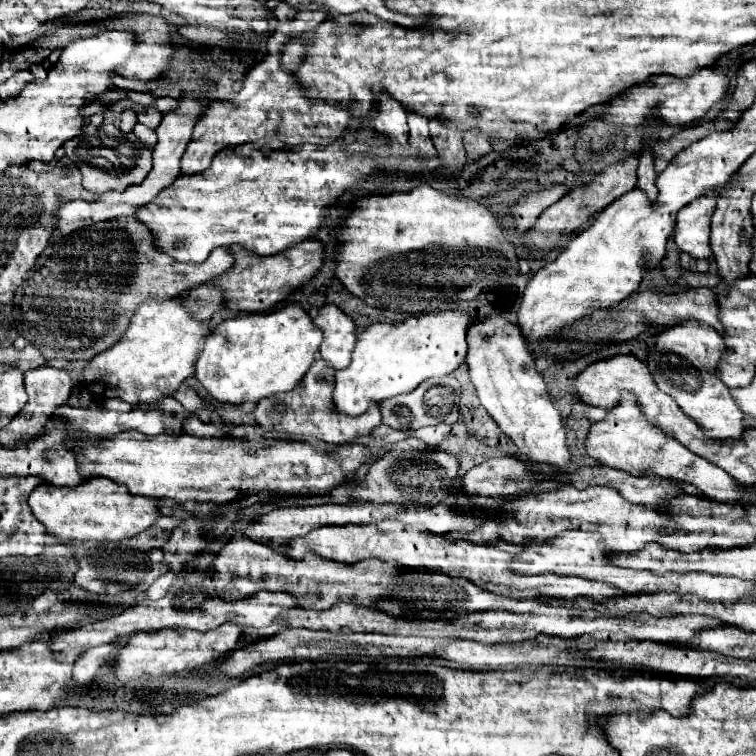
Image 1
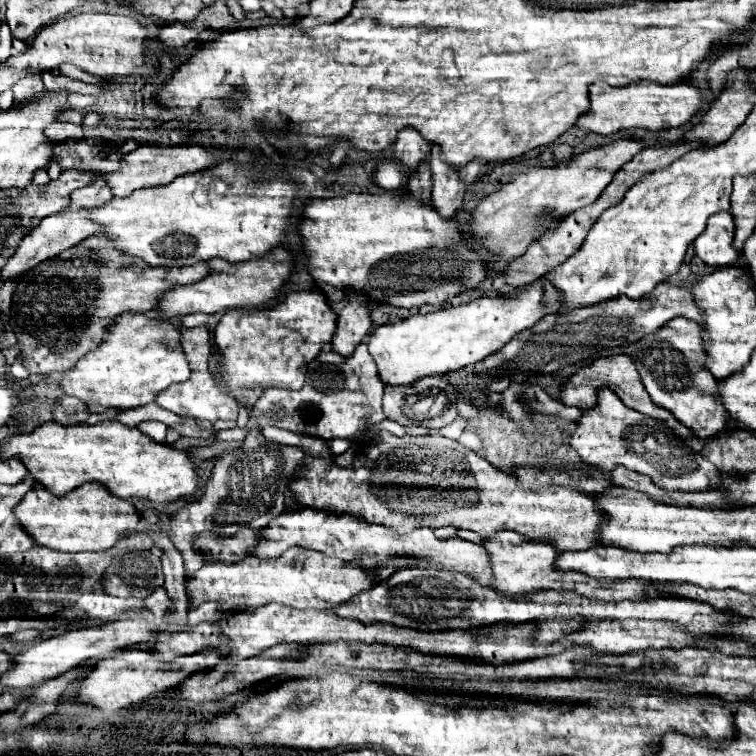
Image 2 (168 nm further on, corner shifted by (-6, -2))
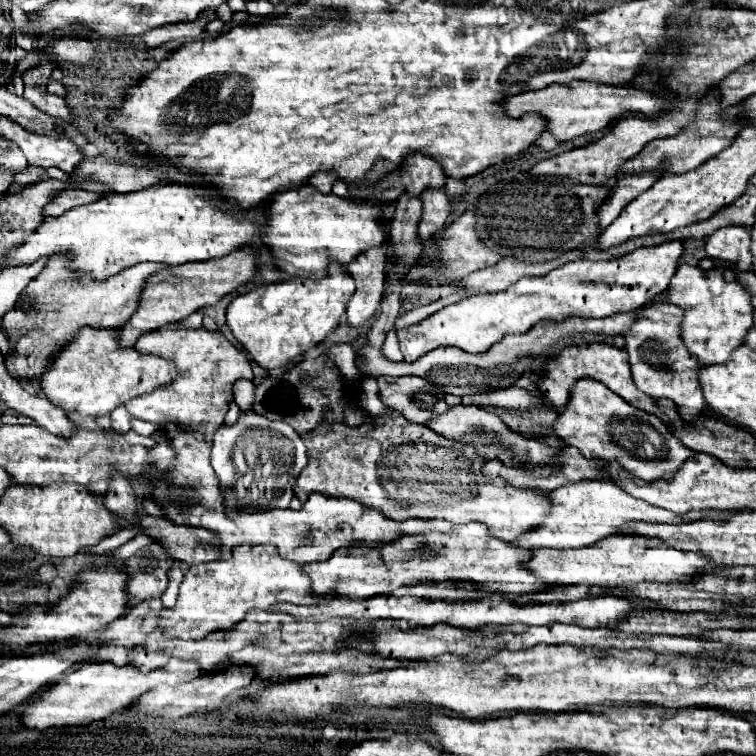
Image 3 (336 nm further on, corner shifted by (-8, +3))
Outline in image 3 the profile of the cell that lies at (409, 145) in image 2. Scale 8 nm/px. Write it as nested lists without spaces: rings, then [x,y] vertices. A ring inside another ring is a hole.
[[[411,154],[407,158],[401,170],[401,180],[409,196],[419,196],[425,188],[437,190],[439,186],[445,186],[445,174],[441,166],[423,154]]]

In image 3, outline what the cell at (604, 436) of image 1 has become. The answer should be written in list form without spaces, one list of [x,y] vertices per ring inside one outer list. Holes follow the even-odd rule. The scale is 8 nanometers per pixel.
[[[581,378],[571,386],[571,398],[559,412],[553,432],[565,446],[577,448],[585,458],[617,460],[631,476],[641,480],[671,478],[675,470],[693,456],[657,416],[627,404],[593,378]]]

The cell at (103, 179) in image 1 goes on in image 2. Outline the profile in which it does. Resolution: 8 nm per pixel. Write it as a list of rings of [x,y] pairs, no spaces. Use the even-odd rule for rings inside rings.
[[[101,175],[91,183],[91,189],[75,189],[71,193],[71,205],[69,209],[79,209],[79,207],[101,207],[105,205],[109,199],[113,199],[113,191],[109,191],[109,185],[105,185],[105,181],[101,179]],[[101,185],[101,191],[95,193],[95,187]]]

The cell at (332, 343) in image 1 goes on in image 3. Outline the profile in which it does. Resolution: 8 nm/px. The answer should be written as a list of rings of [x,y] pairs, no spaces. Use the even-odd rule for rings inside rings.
[[[365,250],[347,266],[355,280],[355,294],[347,302],[347,320],[351,326],[363,326],[379,308],[385,284],[387,250]]]

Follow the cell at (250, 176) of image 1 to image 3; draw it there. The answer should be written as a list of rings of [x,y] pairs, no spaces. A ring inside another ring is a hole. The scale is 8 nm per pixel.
[[[157,184],[131,194],[107,194],[93,204],[77,206],[57,218],[45,218],[27,242],[7,254],[3,266],[23,266],[43,256],[69,254],[69,268],[75,274],[105,280],[139,262],[179,266],[227,256],[235,248],[245,246],[255,230],[253,224],[245,220],[237,222],[215,208],[211,200],[199,196],[199,188],[195,186]]]

